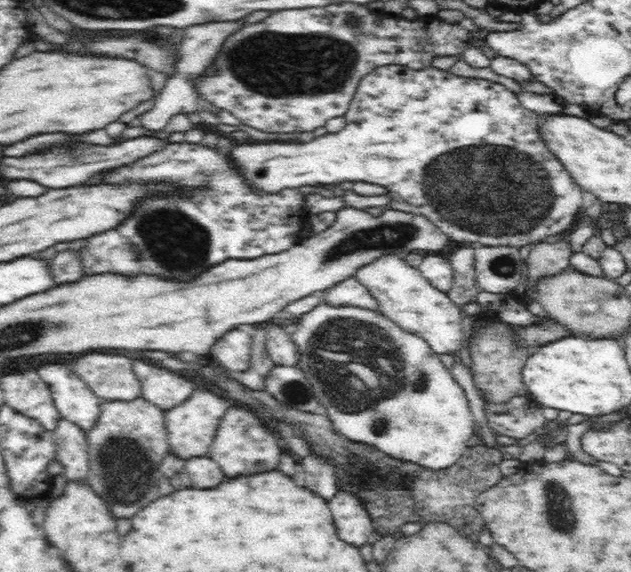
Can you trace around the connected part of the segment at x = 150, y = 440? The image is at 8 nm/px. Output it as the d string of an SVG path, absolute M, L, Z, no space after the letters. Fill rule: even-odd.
M143 396L131 399L129 402L100 402L100 415L91 430L86 431L89 444L89 473L86 481L93 491L104 500L110 513L115 517L133 517L139 509L149 505L153 499L165 495L161 493L165 487L163 481L155 481L161 461L170 453L167 428L164 421L164 410L154 405Z

